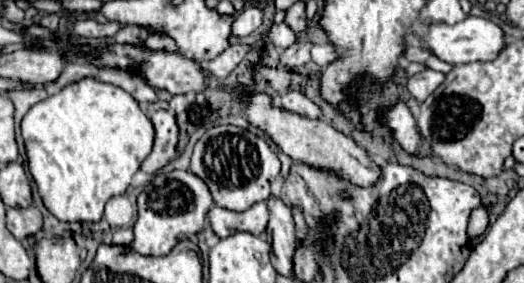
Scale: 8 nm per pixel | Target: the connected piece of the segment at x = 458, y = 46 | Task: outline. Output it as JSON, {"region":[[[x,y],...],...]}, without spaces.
{"region":[[[467,16],[463,22],[457,22],[455,26],[429,24],[429,32],[427,36],[423,36],[423,40],[435,56],[439,56],[441,60],[449,64],[465,64],[465,62],[475,62],[475,60],[487,62],[487,60],[497,58],[497,54],[505,46],[503,30],[495,22],[479,16]]]}

